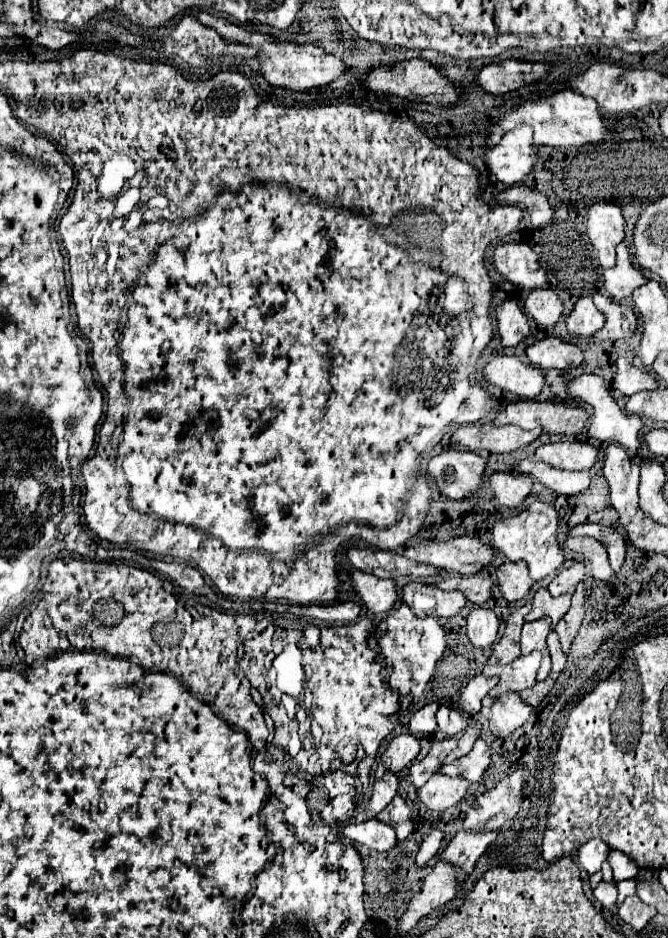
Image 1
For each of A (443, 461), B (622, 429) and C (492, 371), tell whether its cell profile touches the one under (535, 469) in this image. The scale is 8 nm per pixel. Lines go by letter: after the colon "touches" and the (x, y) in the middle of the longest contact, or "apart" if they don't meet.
A: apart
B: apart
C: apart

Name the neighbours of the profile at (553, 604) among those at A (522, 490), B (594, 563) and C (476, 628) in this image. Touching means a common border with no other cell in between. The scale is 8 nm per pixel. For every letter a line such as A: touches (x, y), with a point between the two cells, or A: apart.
A: apart
B: apart
C: apart

